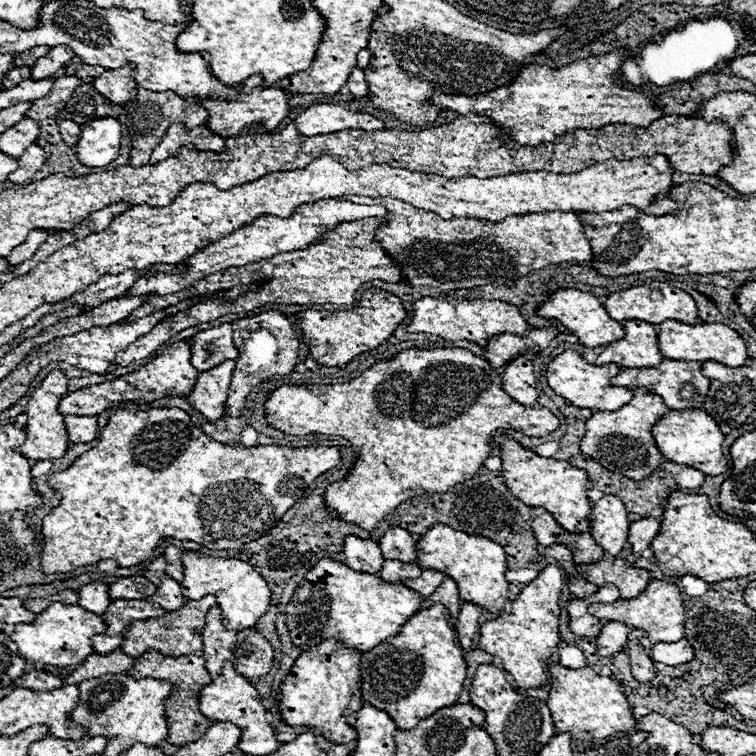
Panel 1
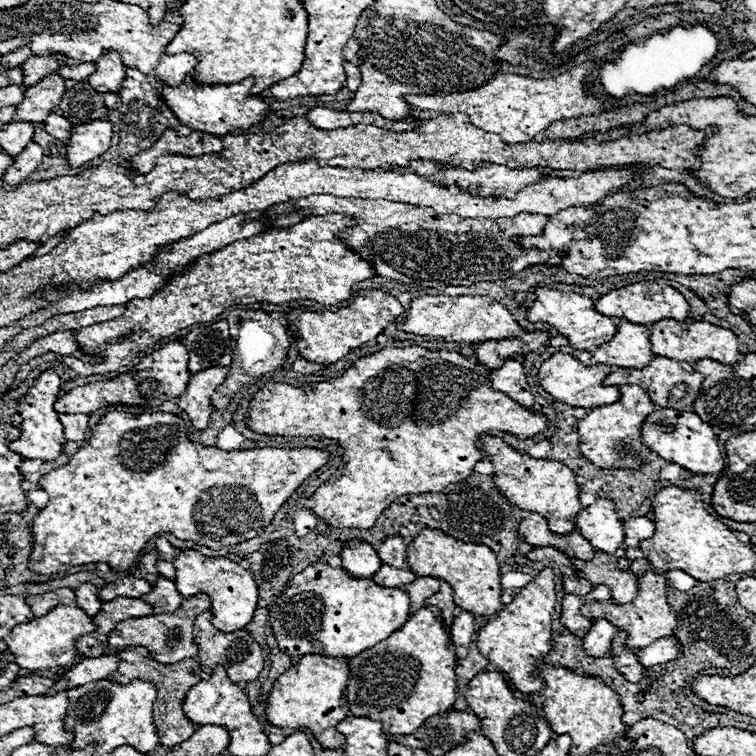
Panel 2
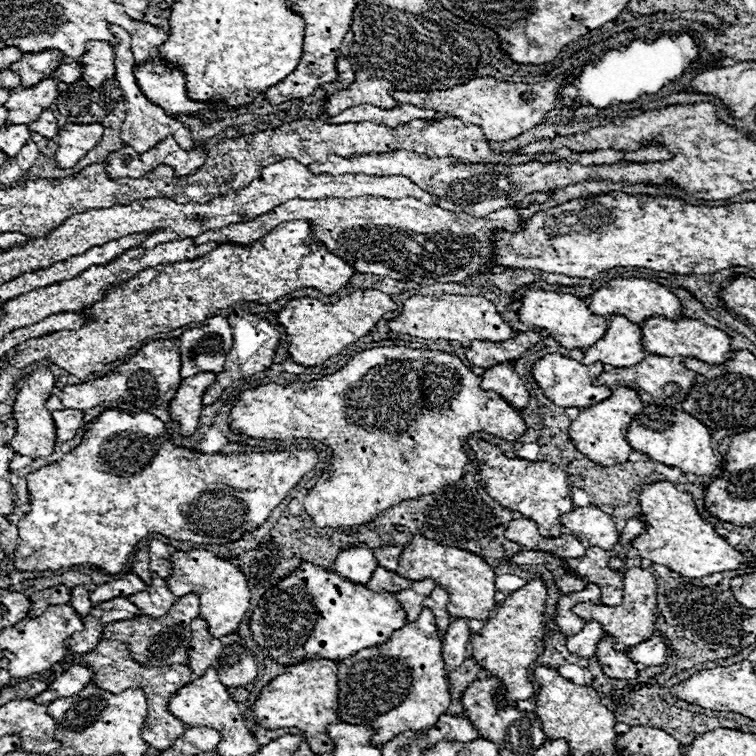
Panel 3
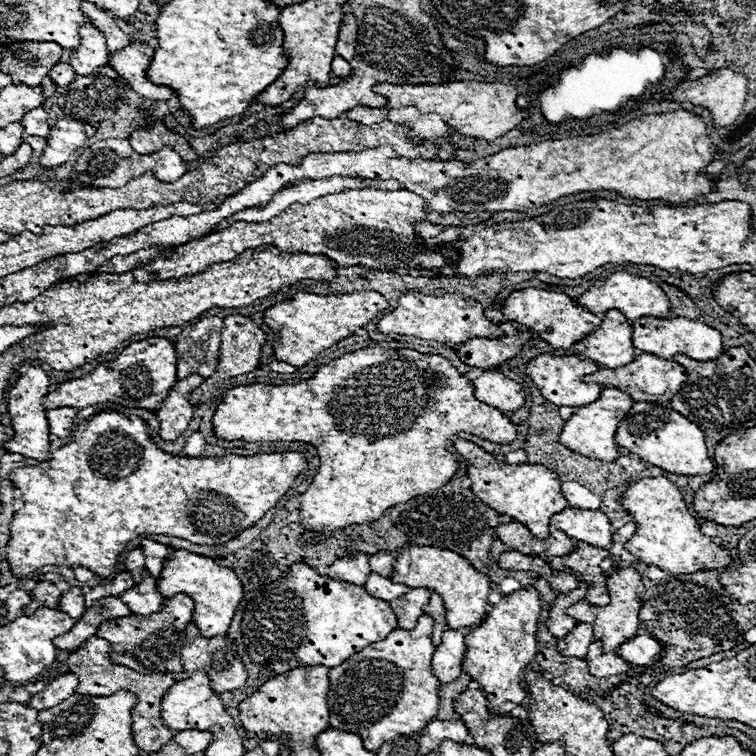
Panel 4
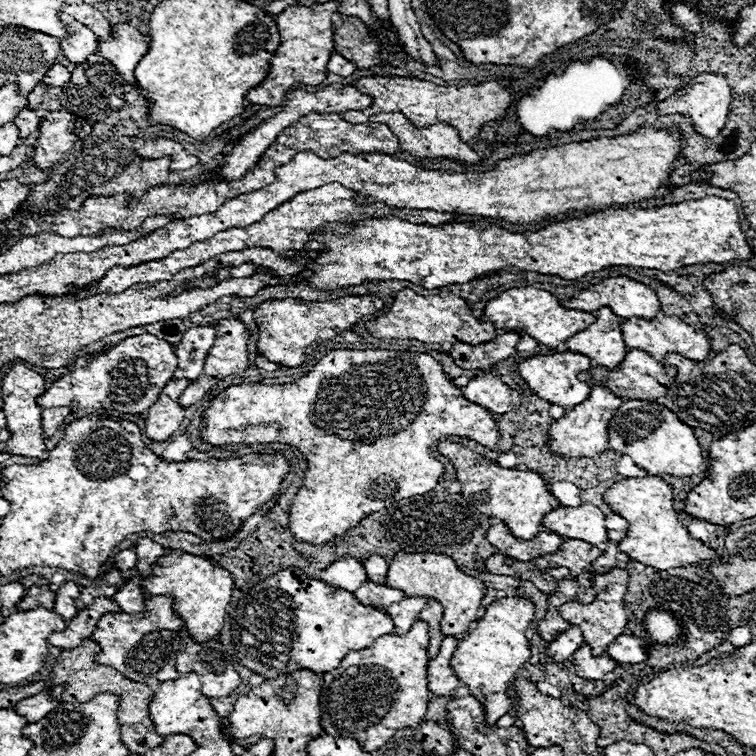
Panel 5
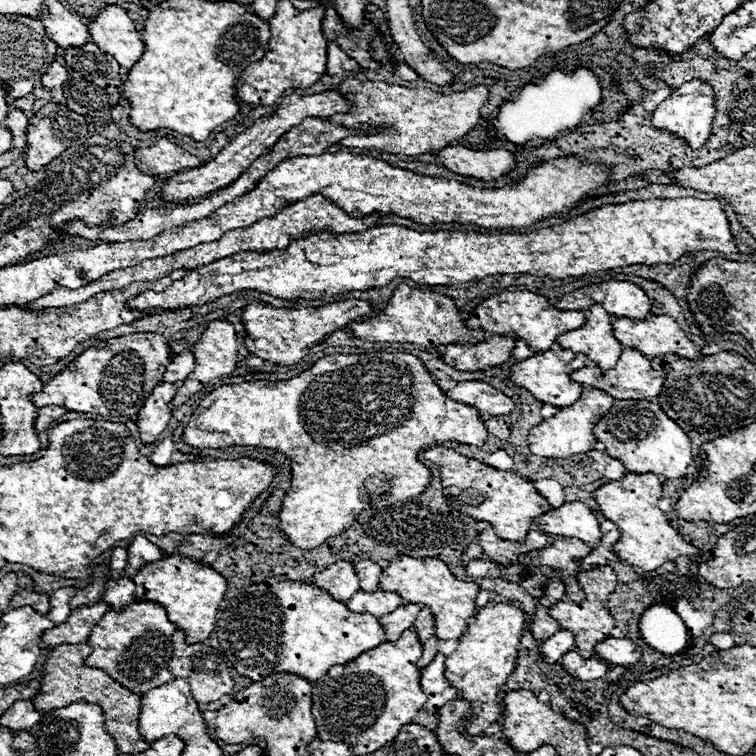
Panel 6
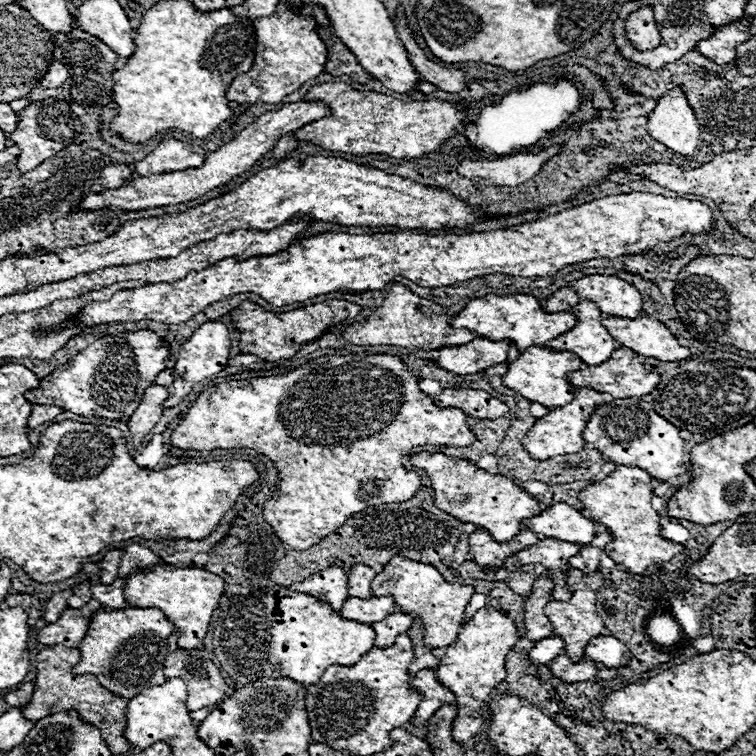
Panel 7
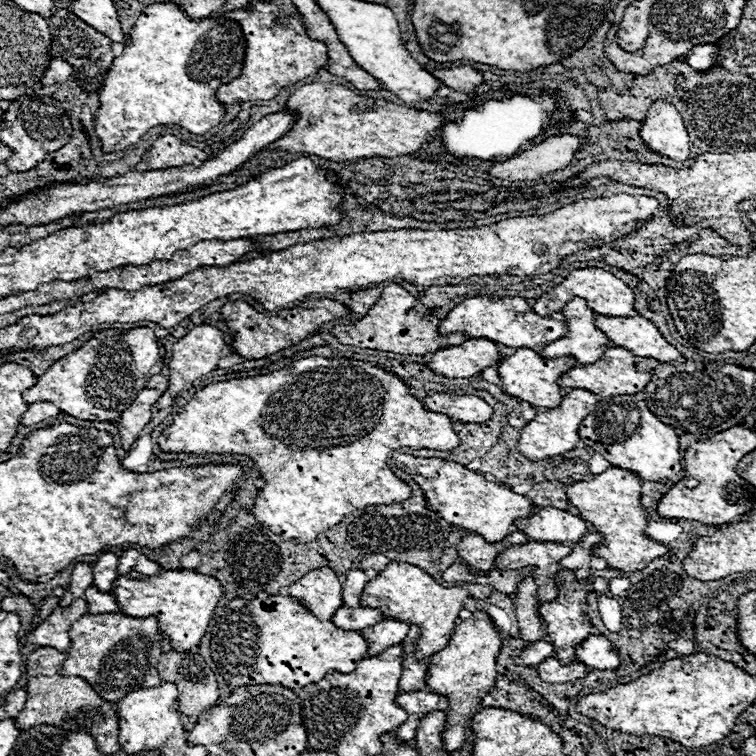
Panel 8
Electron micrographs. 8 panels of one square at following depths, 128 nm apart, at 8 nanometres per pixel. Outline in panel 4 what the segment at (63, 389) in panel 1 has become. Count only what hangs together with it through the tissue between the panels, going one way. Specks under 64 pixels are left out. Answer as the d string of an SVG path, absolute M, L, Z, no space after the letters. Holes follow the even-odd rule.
M28 364L18 368L18 380L16 380L14 388L10 388L10 394L8 394L8 414L12 420L14 438L4 444L6 452L22 454L22 456L34 458L34 460L50 458L50 448L48 448L50 430L48 430L48 420L46 420L46 408L42 406L42 398L48 394L48 386L50 386L50 380L42 368L34 368Z

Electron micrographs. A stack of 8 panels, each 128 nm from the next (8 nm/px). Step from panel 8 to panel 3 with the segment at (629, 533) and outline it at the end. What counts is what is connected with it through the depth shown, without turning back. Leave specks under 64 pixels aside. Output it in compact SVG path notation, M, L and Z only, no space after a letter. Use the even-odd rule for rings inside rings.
M672 482L646 484L638 496L638 504L642 508L642 520L648 524L648 528L640 536L636 536L630 546L638 552L640 558L646 558L688 578L702 578L724 570L750 568L750 562L722 536L718 536L706 520L700 518L694 506L694 498L686 492L676 490Z

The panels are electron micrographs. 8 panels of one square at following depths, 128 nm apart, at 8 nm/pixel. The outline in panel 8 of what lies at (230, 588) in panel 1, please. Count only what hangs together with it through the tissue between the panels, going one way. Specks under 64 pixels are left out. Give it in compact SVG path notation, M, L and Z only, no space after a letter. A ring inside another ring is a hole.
M160 570L156 576L126 574L118 576L110 590L116 596L118 612L134 618L154 616L160 624L160 634L170 640L176 652L186 652L198 646L206 634L212 612L222 598L222 586L216 578L198 574L196 570Z

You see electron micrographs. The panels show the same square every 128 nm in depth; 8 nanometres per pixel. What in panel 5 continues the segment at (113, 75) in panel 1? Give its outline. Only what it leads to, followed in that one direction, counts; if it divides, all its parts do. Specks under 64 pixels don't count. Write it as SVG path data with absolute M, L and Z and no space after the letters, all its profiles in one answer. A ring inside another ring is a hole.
M60 12L60 22L68 28L68 40L60 42L62 54L74 64L86 62L86 58L98 50L98 36L66 12Z

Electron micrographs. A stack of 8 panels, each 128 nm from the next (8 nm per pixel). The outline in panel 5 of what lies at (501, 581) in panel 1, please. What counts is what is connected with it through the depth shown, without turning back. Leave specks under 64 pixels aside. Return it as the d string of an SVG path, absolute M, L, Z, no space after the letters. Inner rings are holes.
M398 552L388 566L386 572L386 584L390 588L400 588L406 596L424 596L432 598L442 604L442 632L444 636L460 636L466 634L470 624L476 620L480 610L480 600L486 592L486 586L482 580L466 576L456 568L452 558L444 554L434 552L422 552L422 554L408 554Z

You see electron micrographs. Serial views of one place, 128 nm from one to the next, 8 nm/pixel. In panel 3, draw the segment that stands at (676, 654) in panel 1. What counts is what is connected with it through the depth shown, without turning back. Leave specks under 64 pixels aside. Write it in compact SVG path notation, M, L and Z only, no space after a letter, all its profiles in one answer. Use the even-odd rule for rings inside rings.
M650 636L648 640L644 640L644 644L636 644L636 648L628 648L628 658L636 664L644 664L644 666L660 666L666 662L668 658L668 642L662 636Z

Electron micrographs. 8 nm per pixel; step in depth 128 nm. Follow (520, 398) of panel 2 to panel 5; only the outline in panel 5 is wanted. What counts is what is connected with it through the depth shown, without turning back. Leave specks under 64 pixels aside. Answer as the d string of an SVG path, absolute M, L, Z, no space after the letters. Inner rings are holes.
M482 374L472 378L462 388L462 392L464 396L468 396L468 400L480 404L482 408L488 408L492 414L506 414L520 406L520 394L516 390L510 390L494 374Z

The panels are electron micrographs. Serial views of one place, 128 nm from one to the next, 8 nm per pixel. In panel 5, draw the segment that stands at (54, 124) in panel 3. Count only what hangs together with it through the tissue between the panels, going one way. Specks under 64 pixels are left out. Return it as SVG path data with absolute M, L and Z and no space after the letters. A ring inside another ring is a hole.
M24 108L24 112L20 112L20 116L16 116L14 120L18 132L20 132L20 138L28 138L28 136L34 136L38 126L40 126L40 116L36 116L34 110L28 110Z

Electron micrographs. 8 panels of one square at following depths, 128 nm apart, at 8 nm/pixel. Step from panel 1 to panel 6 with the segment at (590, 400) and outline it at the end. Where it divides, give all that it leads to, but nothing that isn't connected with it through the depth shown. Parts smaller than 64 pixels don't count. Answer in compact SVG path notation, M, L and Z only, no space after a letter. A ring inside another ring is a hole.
M546 350L546 352L538 352L536 356L514 364L510 368L510 380L516 386L530 392L536 400L564 408L564 406L572 406L580 398L582 386L576 384L574 380L570 380L570 374L574 370L584 368L586 364L588 364L588 358L584 354L576 354L576 352L570 352L570 350Z

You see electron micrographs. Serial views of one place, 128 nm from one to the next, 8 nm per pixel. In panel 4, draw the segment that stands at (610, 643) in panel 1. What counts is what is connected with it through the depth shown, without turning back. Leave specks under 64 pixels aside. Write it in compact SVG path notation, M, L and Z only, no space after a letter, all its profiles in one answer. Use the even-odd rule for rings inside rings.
M576 624L572 632L568 632L564 638L558 640L558 654L562 656L574 656L574 658L584 658L588 652L588 646L594 642L592 636L592 626L590 624Z

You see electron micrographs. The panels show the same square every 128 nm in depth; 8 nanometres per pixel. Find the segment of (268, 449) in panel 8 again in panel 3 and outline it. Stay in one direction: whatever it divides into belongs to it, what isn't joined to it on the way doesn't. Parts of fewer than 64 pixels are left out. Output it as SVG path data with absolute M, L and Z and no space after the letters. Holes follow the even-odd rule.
M378 346L378 348L370 348L364 350L360 354L356 354L346 366L342 366L338 372L322 376L320 380L310 380L310 382L298 382L298 384L264 384L252 390L242 392L234 402L232 402L232 410L228 416L228 426L230 432L234 434L246 434L250 438L258 438L258 440L292 440L292 438L314 438L320 440L322 444L326 444L332 450L332 464L328 468L328 480L320 480L316 482L316 486L310 490L310 494L304 498L304 508L310 514L312 522L320 528L344 528L344 526L358 526L358 524L366 524L372 522L376 514L396 506L402 500L408 498L418 498L424 494L432 494L452 482L458 482L464 474L464 466L466 466L466 452L462 448L464 440L472 434L472 432L488 432L488 434L500 434L502 440L518 440L524 432L526 432L526 424L524 420L518 416L518 412L506 404L496 392L484 392L480 388L480 376L476 376L468 366L464 366L460 362L460 358L456 358L454 354L446 354L446 352L438 352L438 350L416 350L416 348L398 348L398 346Z

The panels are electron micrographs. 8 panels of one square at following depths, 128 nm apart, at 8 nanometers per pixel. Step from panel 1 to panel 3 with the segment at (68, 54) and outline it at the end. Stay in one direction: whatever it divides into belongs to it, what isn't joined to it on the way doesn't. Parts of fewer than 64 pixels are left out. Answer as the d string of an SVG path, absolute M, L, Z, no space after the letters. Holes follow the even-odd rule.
M26 52L16 64L12 64L12 72L20 76L24 88L34 86L46 78L52 78L52 72L62 64L62 52Z

